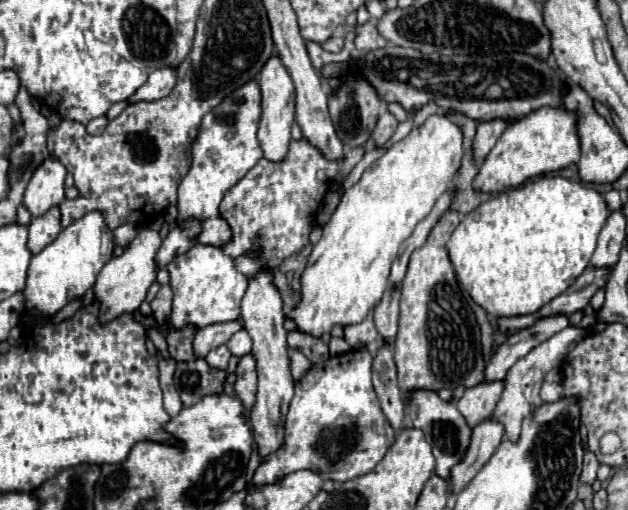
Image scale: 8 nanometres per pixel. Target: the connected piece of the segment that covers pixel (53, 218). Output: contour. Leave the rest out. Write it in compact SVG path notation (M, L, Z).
M54 206L46 214L32 218L30 222L30 236L28 236L28 248L32 254L38 254L42 248L46 248L62 230L60 226L60 210Z

